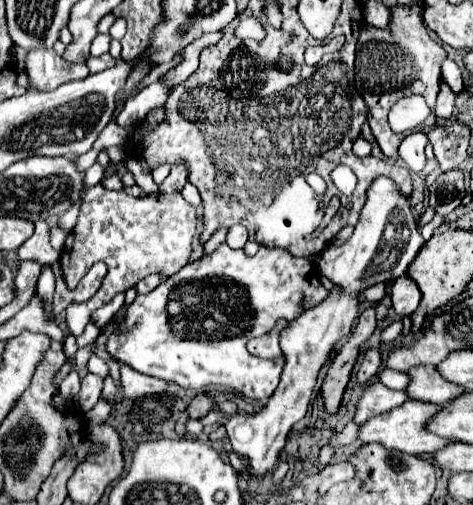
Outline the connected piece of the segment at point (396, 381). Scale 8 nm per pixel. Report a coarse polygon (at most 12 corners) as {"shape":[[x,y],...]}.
{"shape":[[383,369],[379,381],[389,389],[405,389],[407,373]]}

